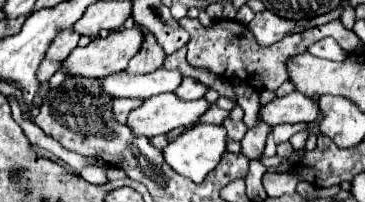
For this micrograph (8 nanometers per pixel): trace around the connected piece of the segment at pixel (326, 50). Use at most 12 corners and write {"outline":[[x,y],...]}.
{"outline":[[332,38],[308,48],[312,56],[342,62],[344,52]]}

